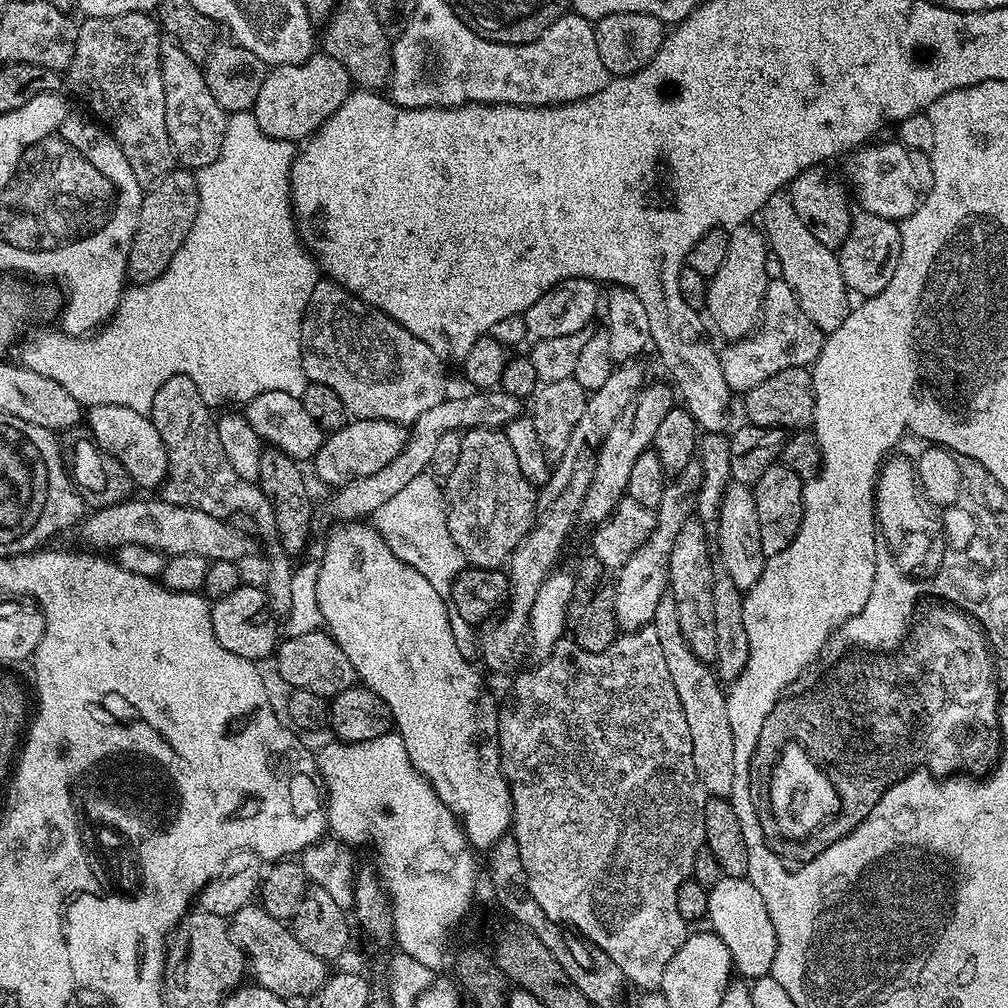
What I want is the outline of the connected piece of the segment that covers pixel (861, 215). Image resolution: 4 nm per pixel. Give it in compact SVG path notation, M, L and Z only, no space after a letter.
M863 210L857 211L852 217L850 234L838 249L842 278L849 293L856 295L857 292L857 297L860 298L882 294L882 290L886 290L890 283L890 278L894 278L894 270L898 270L901 254L902 242L897 221L878 218Z

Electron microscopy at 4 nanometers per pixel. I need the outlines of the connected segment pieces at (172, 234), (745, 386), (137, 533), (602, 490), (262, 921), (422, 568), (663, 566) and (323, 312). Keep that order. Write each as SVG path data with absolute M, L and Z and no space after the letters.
M182 166L173 168L166 175L151 183L144 192L139 208L138 226L132 239L128 255L129 281L134 284L148 284L160 277L169 268L174 254L181 249L182 242L194 226L198 214L198 192L196 175Z
M783 278L769 279L758 330L751 336L729 343L728 349L720 352L728 387L733 393L743 394L758 386L758 382L766 382L766 378L782 370L815 365L820 359L825 339L825 333L821 332L818 326L814 326L806 310L798 306L798 298L791 286Z
M129 498L121 504L89 511L78 525L78 533L92 550L115 550L130 542L150 546L168 556L178 554L202 554L213 560L234 560L246 558L254 550L253 537L242 534L227 519L214 514L202 514L186 506L168 504L162 498L136 500Z
M645 383L640 393L630 402L630 406L622 410L622 415L619 416L618 422L614 422L610 434L606 434L606 438L600 443L592 464L590 490L584 499L586 516L588 512L593 525L607 520L616 505L625 499L630 482L630 470L634 467L634 461L638 458L638 454L651 449L652 439L658 431L662 418L666 418L666 414L670 414L670 410L674 407L674 392L671 387L669 388L664 384Z
M259 903L242 906L230 918L232 940L239 944L246 957L247 967L256 975L255 983L261 988L285 998L319 993L330 975L329 965L318 954L310 954L292 937L292 929L283 920L275 920Z
M426 470L422 474L418 474L418 478L412 479L403 490L398 490L398 494L394 494L394 498L389 498L383 506L378 506L378 510L373 512L370 517L370 523L386 542L386 546L390 546L393 554L414 570L418 570L418 574L422 574L422 578L426 578L426 582L437 586L451 586L457 574L466 567L462 550L458 550L454 538L450 538L448 509L444 503L441 481L433 476L431 471Z
M693 462L686 466L686 470L665 483L662 502L658 502L654 509L656 521L650 538L646 538L646 542L642 542L642 546L638 546L638 550L634 550L634 554L630 554L630 558L626 558L626 562L615 573L616 593L610 598L610 605L616 615L617 625L624 632L649 627L654 618L654 610L658 610L658 602L662 602L662 598L669 591L670 550L674 546L674 538L678 538L678 530L682 530L682 526L686 526L686 522L693 519L703 477L702 466L699 462Z
M327 278L316 283L304 311L300 357L309 381L330 386L330 390L342 398L342 406L346 406L349 417L357 420L385 420L410 426L419 416L426 414L430 406L438 406L446 396L441 357L436 356L422 338L414 338L414 334L394 322L394 318L372 308L344 285Z

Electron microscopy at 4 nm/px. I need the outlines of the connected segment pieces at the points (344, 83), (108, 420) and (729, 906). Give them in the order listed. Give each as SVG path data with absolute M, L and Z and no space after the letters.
M313 54L301 64L275 65L262 82L262 90L258 90L258 98L250 111L258 118L262 134L270 134L270 138L279 140L304 142L331 118L342 102L346 102L353 88L342 62L323 54Z
M93 404L87 409L86 424L91 439L103 452L109 452L132 478L133 485L140 488L159 489L168 476L168 451L162 442L162 434L154 426L151 415L130 410L130 406L110 406L109 404Z
M725 876L713 888L708 889L708 914L706 917L711 931L715 932L722 942L726 942L726 950L730 950L735 971L740 972L749 981L760 976L769 975L772 971L777 938L774 934L774 922L770 922L770 914L766 911L766 902L762 894L742 876Z

